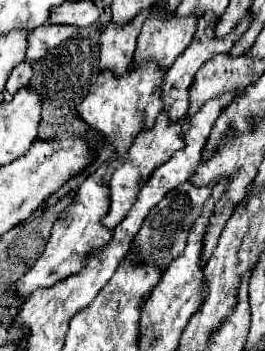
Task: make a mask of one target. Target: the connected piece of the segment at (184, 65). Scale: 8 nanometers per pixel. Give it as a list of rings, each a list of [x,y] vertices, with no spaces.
[[[203,17],[201,21],[197,21],[197,33],[193,35],[189,47],[181,53],[181,57],[177,57],[177,61],[165,73],[165,79],[161,85],[161,91],[163,91],[161,99],[163,99],[163,109],[165,109],[171,123],[179,121],[185,115],[185,109],[189,107],[189,93],[187,91],[189,91],[189,85],[193,83],[197,69],[203,63],[207,63],[209,59],[213,59],[215,55],[229,53],[229,45],[233,43],[233,33],[229,35],[229,41],[217,41],[217,37],[213,37],[213,23],[217,23],[217,17]]]

